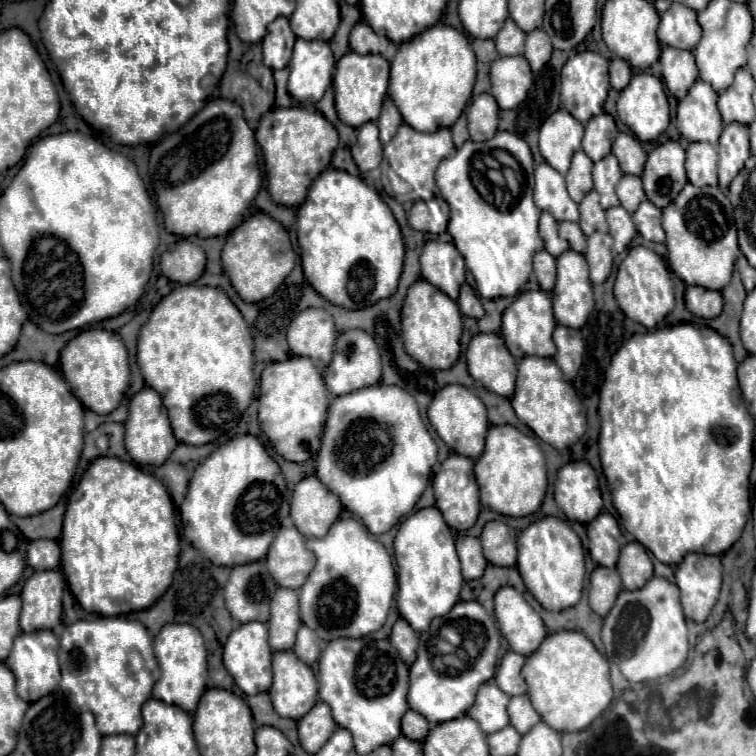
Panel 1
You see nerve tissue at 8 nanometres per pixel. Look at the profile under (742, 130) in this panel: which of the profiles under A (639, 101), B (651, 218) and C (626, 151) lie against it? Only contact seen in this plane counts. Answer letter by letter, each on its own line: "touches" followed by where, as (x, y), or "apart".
A: apart
B: apart
C: apart

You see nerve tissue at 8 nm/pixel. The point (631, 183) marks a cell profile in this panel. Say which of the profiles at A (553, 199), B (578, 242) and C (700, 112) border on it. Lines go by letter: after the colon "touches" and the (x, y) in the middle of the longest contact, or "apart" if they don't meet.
A: apart
B: apart
C: apart

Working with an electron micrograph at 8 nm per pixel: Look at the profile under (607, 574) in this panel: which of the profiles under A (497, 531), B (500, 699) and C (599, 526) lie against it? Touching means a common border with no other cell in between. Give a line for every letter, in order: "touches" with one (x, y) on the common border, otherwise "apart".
A: apart
B: apart
C: touches (606, 566)

